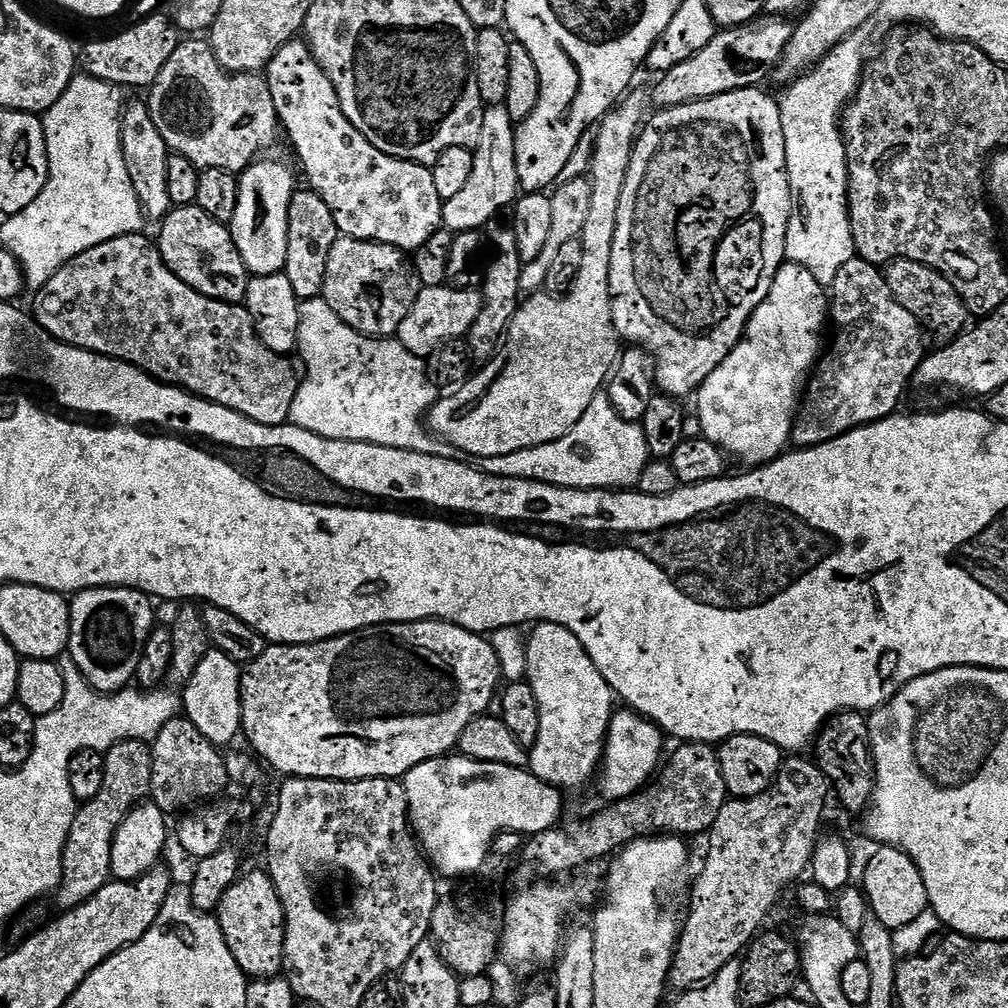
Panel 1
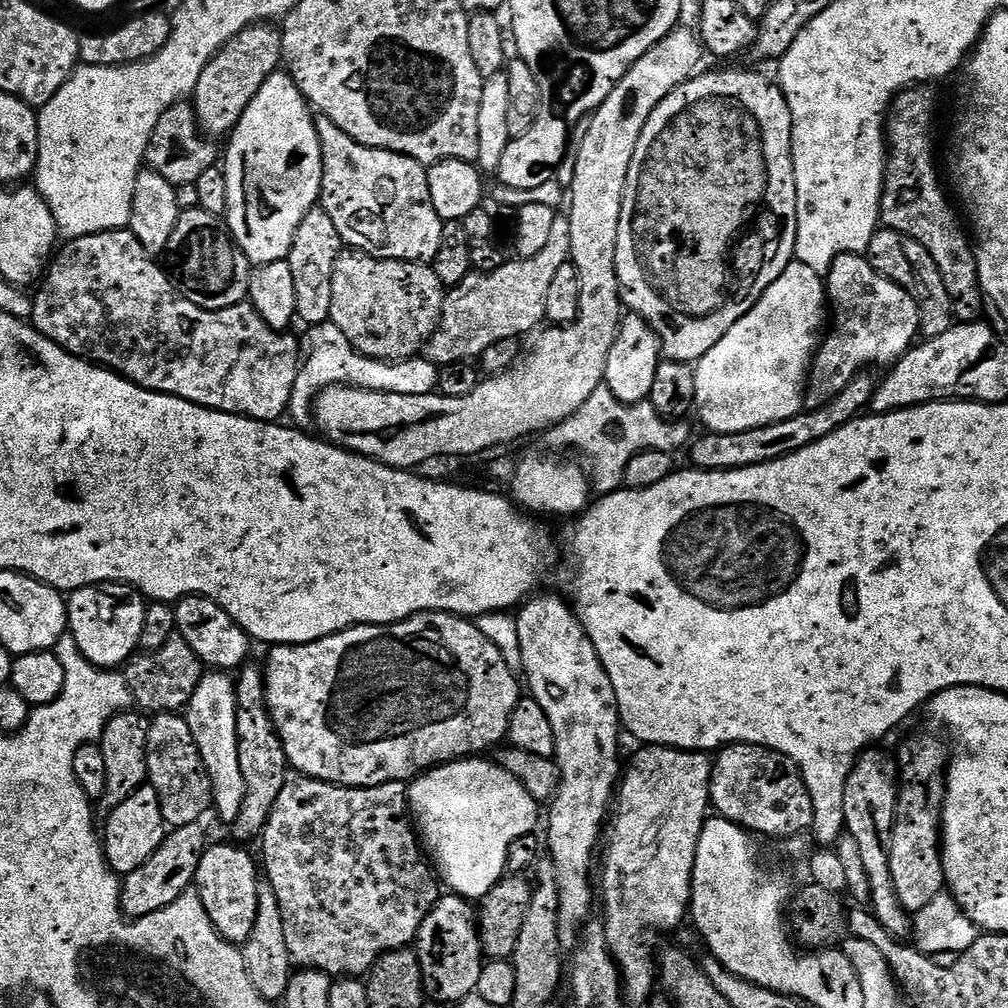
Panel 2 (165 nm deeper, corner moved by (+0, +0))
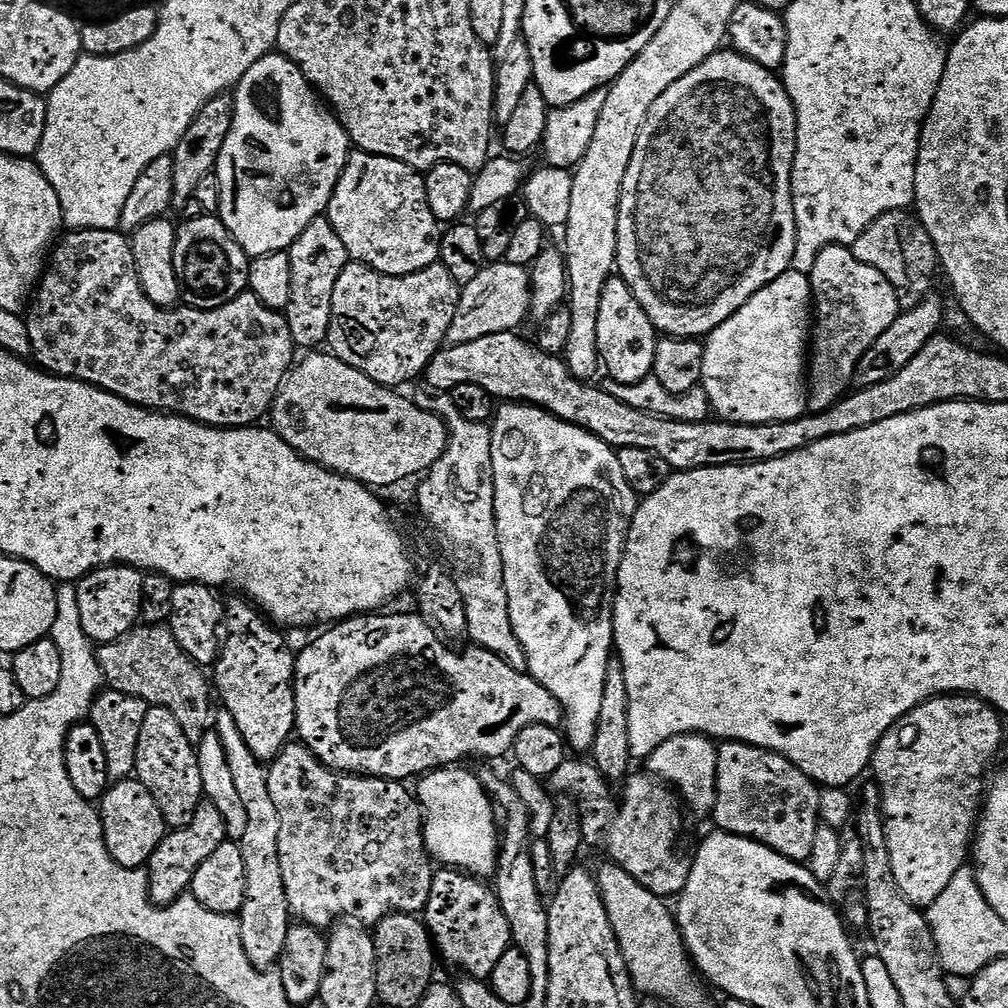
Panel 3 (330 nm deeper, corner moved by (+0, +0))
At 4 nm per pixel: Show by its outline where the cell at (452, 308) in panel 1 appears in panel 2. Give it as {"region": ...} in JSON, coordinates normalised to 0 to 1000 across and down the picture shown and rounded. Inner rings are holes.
{"region":[[[556,212],[542,245],[535,252],[530,252],[530,256],[508,256],[489,270],[465,272],[440,295],[437,319],[427,338],[428,357],[434,363],[464,359],[479,354],[481,347],[494,339],[520,335],[527,325],[535,326],[541,320],[542,292],[552,270],[559,262],[564,261],[566,253],[565,220],[563,213]]]}

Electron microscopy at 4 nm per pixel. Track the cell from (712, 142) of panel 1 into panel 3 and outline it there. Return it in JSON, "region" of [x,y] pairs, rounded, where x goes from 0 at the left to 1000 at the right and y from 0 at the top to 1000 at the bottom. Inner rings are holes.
{"region":[[[729,50],[709,52],[707,56],[700,58],[700,62],[685,69],[685,73],[669,81],[665,89],[661,89],[661,93],[657,93],[657,97],[649,101],[633,133],[629,157],[625,157],[625,169],[621,169],[621,181],[617,181],[611,266],[614,277],[625,284],[629,296],[633,296],[637,308],[641,308],[652,330],[661,333],[701,334],[716,319],[723,317],[752,288],[756,288],[761,282],[768,280],[768,276],[786,266],[790,247],[790,217],[786,199],[786,166],[789,156],[790,110],[778,87],[777,78],[767,68],[752,65],[752,62]]]}

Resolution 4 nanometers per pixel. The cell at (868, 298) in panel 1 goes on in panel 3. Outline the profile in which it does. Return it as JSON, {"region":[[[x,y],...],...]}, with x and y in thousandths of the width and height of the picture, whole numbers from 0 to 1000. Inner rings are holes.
{"region":[[[822,242],[810,253],[804,277],[808,322],[802,364],[802,409],[814,409],[842,388],[848,369],[845,363],[889,318],[894,305],[887,284],[867,264],[851,260],[844,245],[835,242]]]}

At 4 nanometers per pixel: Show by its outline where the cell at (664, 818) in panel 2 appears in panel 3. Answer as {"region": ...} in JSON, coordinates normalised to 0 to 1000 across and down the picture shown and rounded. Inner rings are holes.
{"region":[[[682,726],[676,730],[657,736],[657,740],[643,749],[642,765],[652,775],[658,776],[673,784],[673,789],[684,803],[690,806],[710,805],[710,769],[712,768],[712,738],[704,730]]]}

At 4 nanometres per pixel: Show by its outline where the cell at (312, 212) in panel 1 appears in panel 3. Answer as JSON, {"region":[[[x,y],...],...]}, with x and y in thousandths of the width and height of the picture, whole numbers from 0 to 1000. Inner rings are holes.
{"region":[[[323,216],[308,220],[304,228],[290,241],[285,249],[288,256],[288,300],[284,307],[291,342],[295,346],[313,347],[324,338],[327,319],[329,318],[329,301],[331,283],[335,281],[335,272],[347,260],[339,236]]]}

